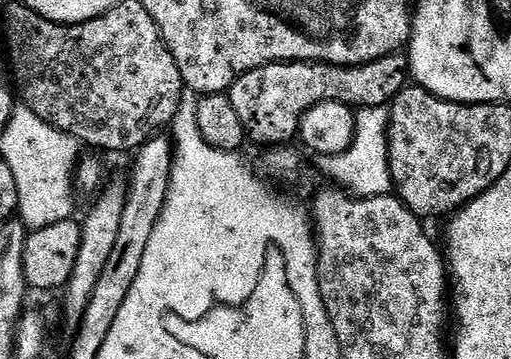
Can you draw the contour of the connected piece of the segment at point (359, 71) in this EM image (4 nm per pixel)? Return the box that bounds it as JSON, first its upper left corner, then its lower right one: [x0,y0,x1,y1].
[229,51,410,146]

